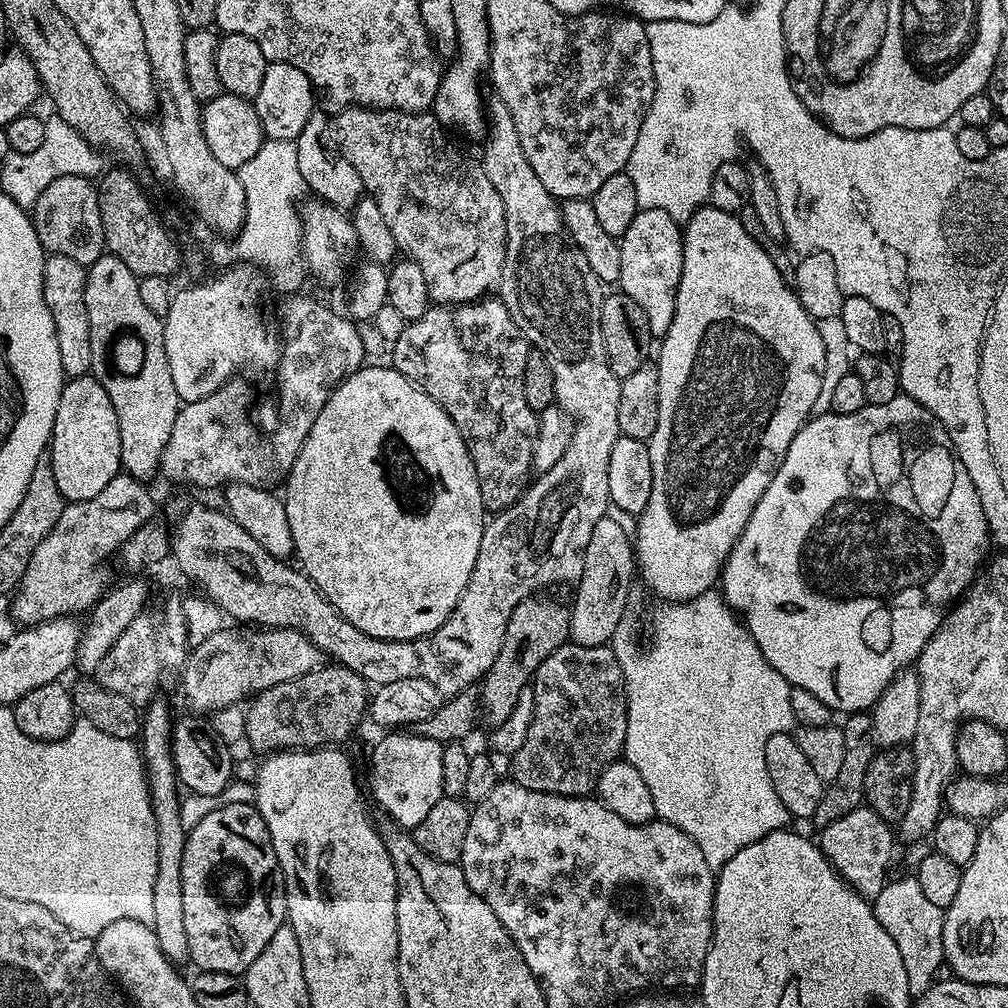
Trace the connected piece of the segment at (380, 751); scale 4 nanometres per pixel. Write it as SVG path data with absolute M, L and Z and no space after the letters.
M392 730L372 748L372 796L380 803L391 823L399 824L405 830L413 830L422 818L433 809L439 799L445 797L443 790L442 756L445 745L430 738L418 738L407 730Z

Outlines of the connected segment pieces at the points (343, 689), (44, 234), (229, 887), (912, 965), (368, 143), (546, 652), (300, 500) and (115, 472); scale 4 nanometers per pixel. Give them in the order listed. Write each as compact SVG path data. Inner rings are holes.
M325 666L262 690L251 697L248 705L244 732L248 735L249 746L256 752L275 754L285 750L340 746L369 711L370 685L354 674L354 670Z
M89 177L54 178L54 182L50 182L50 186L42 190L42 194L38 194L38 202L30 209L30 215L34 230L38 234L38 242L45 253L71 258L72 261L85 266L105 255L102 214L98 210L96 184Z
M255 803L248 804L224 804L213 812L208 812L196 825L187 829L185 853L182 855L182 907L185 918L186 939L189 943L189 961L202 972L217 972L218 974L230 974L231 976L243 977L244 971L262 954L262 949L270 938L283 926L288 919L288 907L286 906L286 894L284 892L284 875L280 869L278 858L274 854L274 842L270 840L270 830L257 810Z
M914 876L891 879L885 883L884 888L873 897L872 905L875 916L882 924L882 928L890 934L890 938L897 943L898 952L905 963L907 982L910 983L910 992L918 997L935 983L939 975L938 970L944 964L944 943L942 930L944 929L945 909L934 905L927 899L922 886Z
M349 106L330 120L330 139L337 152L358 170L364 191L378 202L378 210L394 234L397 249L418 262L426 277L426 290L436 304L471 304L499 285L506 258L506 214L494 182L455 144L431 111L395 112L392 108Z
M551 595L528 596L522 602L518 602L518 606L514 606L510 622L506 626L506 634L502 638L502 646L498 650L498 658L494 658L494 666L490 666L483 680L479 681L480 712L483 723L485 720L489 729L502 726L502 722L510 718L522 690L529 687L538 666L546 658L550 658L555 648L561 648L569 639L569 605L559 604L548 596Z
M362 366L349 374L330 394L326 406L318 410L318 418L314 418L314 426L310 426L310 434L306 434L306 442L302 442L302 450L298 450L298 458L288 471L282 499L296 547L295 559L300 559L298 564L304 575L311 578L316 590L336 607L338 614L342 614L350 626L358 626L362 634L370 634L370 638L417 640L438 630L438 626L450 618L454 606L462 598L470 582L474 562L478 562L478 546L482 546L486 509L472 456L458 426L454 426L446 410L442 410L442 406L438 406L438 402L434 402L434 398L425 394L418 385L410 383L398 369L391 366L368 367Z
M74 376L65 383L58 398L50 455L58 490L62 490L68 502L94 498L94 494L109 484L110 478L121 475L118 414L114 414L114 402L110 402L110 394L106 394L95 376Z

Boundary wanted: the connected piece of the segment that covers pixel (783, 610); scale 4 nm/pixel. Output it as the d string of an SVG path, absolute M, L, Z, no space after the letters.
M901 394L890 398L890 402L882 402L881 404L867 403L862 410L858 410L854 414L842 414L840 416L837 412L831 410L825 411L825 413L825 416L813 415L808 423L803 424L798 430L794 442L790 442L790 450L786 450L786 458L782 462L782 466L778 466L770 486L766 486L762 498L758 498L758 502L754 506L754 514L750 514L750 522L746 522L746 530L742 530L738 542L728 555L728 560L724 563L718 584L722 589L724 600L732 607L733 612L742 617L744 625L748 628L748 633L754 638L754 642L758 642L758 650L762 650L766 662L770 662L770 666L774 666L774 670L778 670L778 674L782 674L782 678L786 678L793 688L810 690L810 694L814 694L814 698L826 702L826 706L830 706L833 713L867 713L878 702L878 698L886 690L886 686L890 686L893 678L909 666L915 665L916 661L920 659L926 642L930 642L932 635L940 629L940 623L948 615L952 605L968 591L969 584L976 579L986 557L989 555L990 537L986 526L986 514L982 514L982 502L978 502L978 490L974 490L974 482L970 482L970 474L966 474L966 466L962 466L962 462L952 451L952 445L948 443L948 435L944 432L944 427L937 422L934 414L930 414L930 410L926 410L914 398Z

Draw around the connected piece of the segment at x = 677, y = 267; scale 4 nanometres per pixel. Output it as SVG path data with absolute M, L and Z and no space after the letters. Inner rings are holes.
M641 208L630 230L619 237L622 250L622 274L618 281L619 291L625 292L646 314L653 337L663 338L674 322L676 291L682 278L682 258L684 257L684 234L681 225L666 210Z

